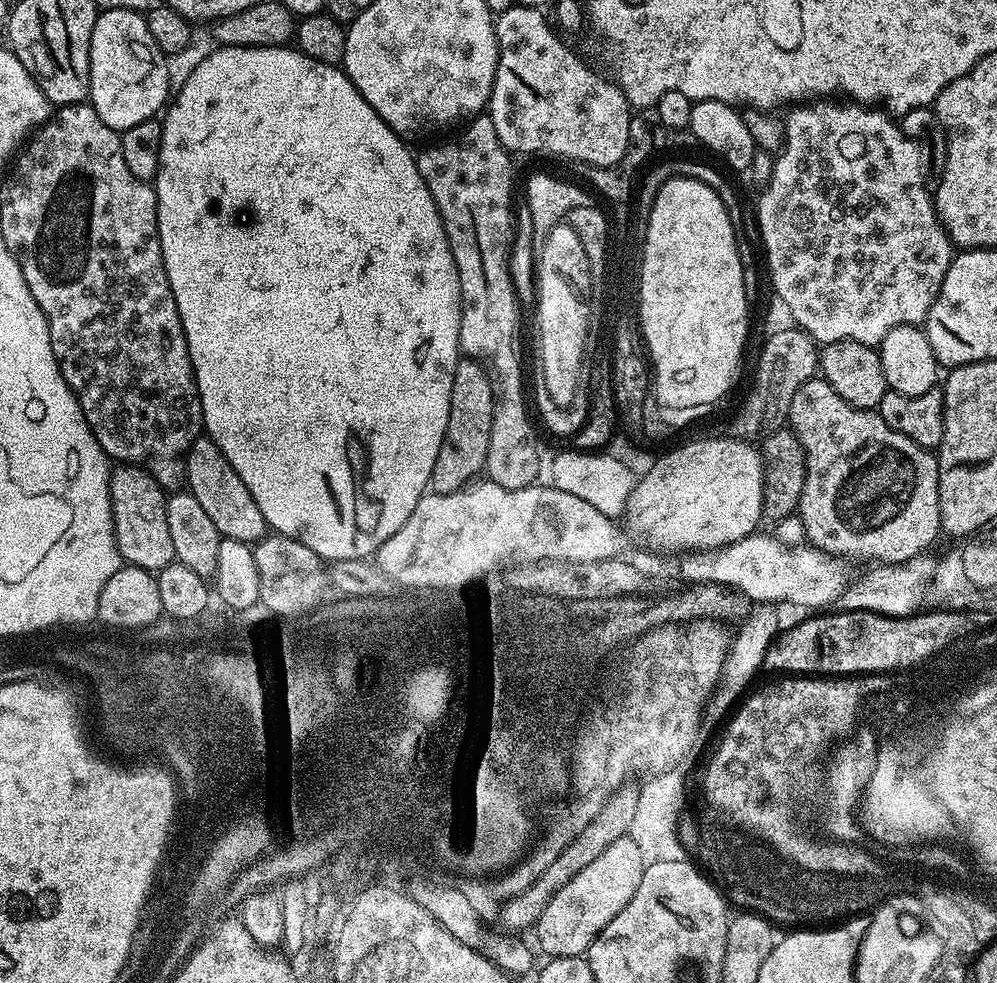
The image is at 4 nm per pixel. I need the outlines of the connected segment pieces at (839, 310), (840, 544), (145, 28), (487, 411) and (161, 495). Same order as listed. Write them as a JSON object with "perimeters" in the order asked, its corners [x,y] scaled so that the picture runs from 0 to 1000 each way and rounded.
{"perimeters":[[[[810,104],[805,108],[798,108],[793,111],[794,114],[788,118],[786,122],[786,150],[782,152],[777,160],[778,168],[774,171],[774,180],[770,183],[770,188],[766,191],[766,196],[762,199],[762,209],[758,212],[758,224],[762,227],[762,244],[766,247],[766,256],[770,259],[768,262],[768,273],[792,273],[788,277],[794,277],[796,273],[796,281],[798,281],[798,273],[800,273],[800,283],[804,283],[804,329],[801,331],[803,335],[813,342],[819,351],[825,352],[832,348],[841,348],[842,346],[856,346],[857,348],[865,348],[876,352],[882,351],[885,344],[889,344],[889,340],[893,340],[893,336],[897,336],[897,332],[905,332],[906,330],[926,331],[928,323],[931,321],[933,311],[937,307],[937,303],[941,299],[941,295],[945,291],[945,283],[949,279],[951,269],[957,259],[957,249],[951,243],[951,237],[948,236],[943,224],[939,221],[939,210],[936,200],[933,198],[933,191],[927,188],[929,184],[929,176],[925,170],[923,154],[918,144],[909,136],[905,136],[902,125],[892,115],[884,112],[879,108],[864,108],[858,104],[843,104],[847,106],[835,106],[839,104]]],[[[824,385],[810,387],[799,397],[789,430],[806,459],[806,493],[800,524],[813,556],[848,571],[873,570],[883,574],[905,573],[932,561],[939,544],[942,546],[945,541],[941,507],[943,470],[932,457],[893,437],[882,418],[853,413]]],[[[129,8],[103,9],[90,35],[88,92],[98,120],[117,132],[153,121],[171,102],[168,64],[164,52],[154,43],[154,35],[150,35],[148,21],[141,13]]],[[[468,364],[462,365],[455,376],[455,393],[451,401],[451,429],[439,458],[433,479],[432,499],[447,504],[476,489],[486,479],[491,458],[491,433],[495,421],[495,401],[489,376],[484,370]]],[[[125,471],[112,477],[110,507],[114,543],[121,571],[127,572],[133,578],[144,578],[153,584],[171,576],[177,566],[174,548],[171,547],[170,532],[166,531],[170,506],[160,491],[144,476]]]]}

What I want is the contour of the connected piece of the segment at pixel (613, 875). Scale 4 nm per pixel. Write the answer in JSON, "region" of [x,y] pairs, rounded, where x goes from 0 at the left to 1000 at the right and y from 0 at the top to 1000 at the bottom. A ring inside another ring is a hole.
{"region":[[[626,849],[604,865],[604,869],[582,888],[576,889],[555,909],[537,938],[538,956],[547,968],[547,974],[586,973],[598,951],[613,936],[620,934],[628,918],[636,914],[636,905],[640,905],[640,897],[644,897],[646,885],[639,858]]]}

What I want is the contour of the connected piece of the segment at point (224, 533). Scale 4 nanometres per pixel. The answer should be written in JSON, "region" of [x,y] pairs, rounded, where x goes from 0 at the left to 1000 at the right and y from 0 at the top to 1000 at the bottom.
{"region":[[[208,443],[198,444],[191,454],[189,466],[185,469],[185,482],[188,499],[207,519],[208,526],[218,535],[224,548],[251,554],[265,548],[270,535],[263,527],[263,519],[259,519],[259,511],[255,511],[255,503],[247,498],[247,490],[239,486],[235,474],[227,470],[227,462],[223,462],[223,458],[219,458],[219,454]]]}

